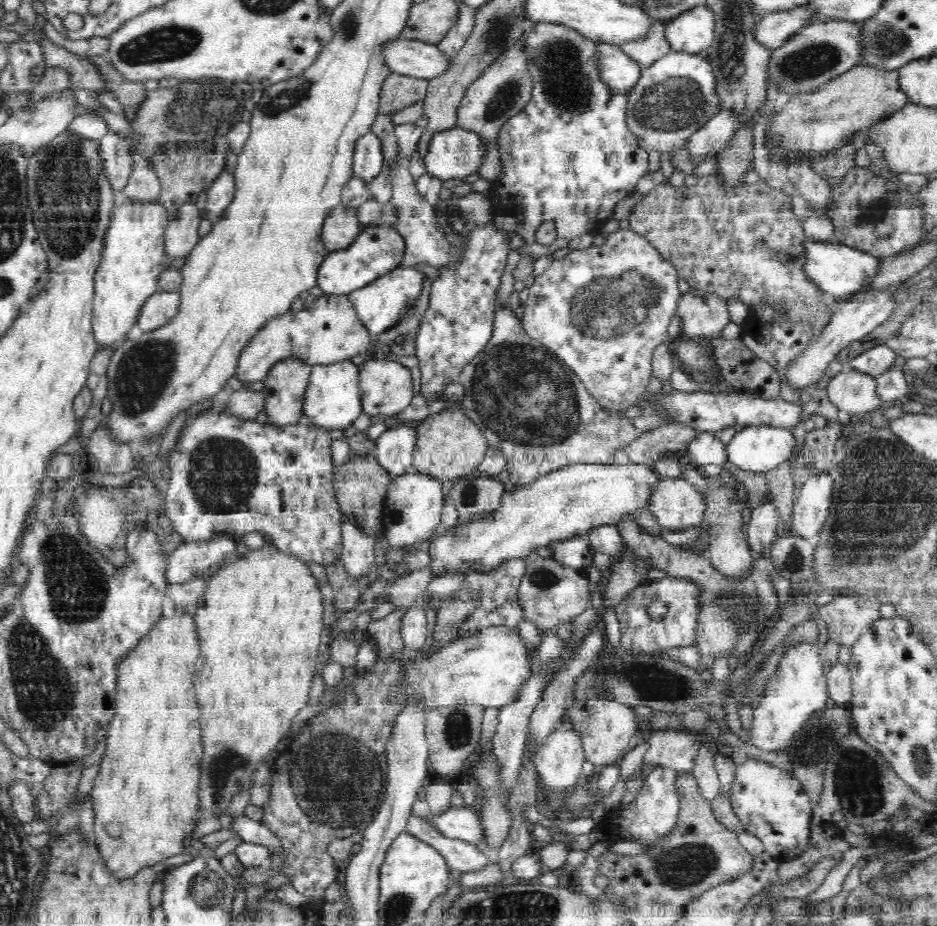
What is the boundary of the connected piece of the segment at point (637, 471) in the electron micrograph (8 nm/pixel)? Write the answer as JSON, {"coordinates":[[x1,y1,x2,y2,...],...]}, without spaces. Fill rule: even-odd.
{"coordinates":[[577,464,562,466,544,474,540,478,512,491,505,491,501,504,486,517,470,522,457,521,439,538,432,540,428,546,429,562,427,570,431,578,455,576,464,583,474,574,492,574,506,562,522,559,527,561,536,556,536,549,553,545,576,535,586,535,591,527,600,524,617,524,627,514,646,507,651,486,656,483,658,474,644,465,609,465]]}

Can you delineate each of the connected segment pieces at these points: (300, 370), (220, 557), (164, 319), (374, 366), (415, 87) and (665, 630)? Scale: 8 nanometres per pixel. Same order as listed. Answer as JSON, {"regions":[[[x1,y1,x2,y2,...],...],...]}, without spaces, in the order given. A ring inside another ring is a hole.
{"regions":[[[294,360,274,365,264,383,262,396,264,399,264,414,268,416,265,424,281,429,286,425,298,425,305,422,302,400,308,386,311,368,304,363]],[[216,537,207,542,185,542,178,546,172,554,167,556,165,580,169,586,176,586,176,584,183,584,194,580,194,578,201,578,205,574,209,574,214,568,222,565,226,556,233,556,234,548,232,540,225,537]],[[158,291,144,303,137,323,129,332,131,338,140,335,142,332,156,330,170,322,178,313,181,303,179,292]],[[372,357,364,363,358,374,361,405,364,412,371,417,396,415,407,407,416,391,416,373,409,370,401,363,387,361,380,357]],[[397,73,390,74,382,85,380,116,390,117,393,113,408,106,423,102,429,82]],[[669,575,656,580,656,582,644,581,622,598,614,608,620,623,621,646,627,648,630,653,636,651,652,655,664,648,692,645,699,612,696,596,697,587,694,584],[654,602,664,602,664,606,666,606,664,618,654,620,648,614,648,608]]]}

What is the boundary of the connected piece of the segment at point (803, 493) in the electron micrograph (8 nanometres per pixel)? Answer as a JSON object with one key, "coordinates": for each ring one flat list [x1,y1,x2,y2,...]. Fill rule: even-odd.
{"coordinates":[[822,470,796,489,789,525,793,534,810,539,820,532,830,512,834,481,828,470]]}

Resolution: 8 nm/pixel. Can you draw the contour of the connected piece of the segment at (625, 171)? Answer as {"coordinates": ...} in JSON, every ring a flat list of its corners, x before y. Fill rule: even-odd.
{"coordinates":[[558,23,527,24,524,33,525,38,527,38,527,44,533,48,531,52,532,64,530,64,530,75,534,79,533,98,530,100,530,104,526,106,524,112,510,118,499,131,497,144,500,157,500,162,498,162,500,165,500,176,496,176,496,178,490,180,490,186,488,186,485,194,487,200,494,207,496,214,504,214,505,216,516,214,520,216,520,225,514,231,513,238,514,241,521,238,524,240,523,246,518,249,520,258,528,257,530,261,535,262,538,258,542,258,542,256,552,254,559,248,566,247,568,242,574,237,599,231,601,226,614,215,616,204,633,194,636,191,637,182,648,173,648,153,642,151,635,144,635,141,631,140,631,136,629,136,625,118,627,98,618,97,616,94,610,93,610,90,607,90,607,86,600,81,595,66,594,43,592,41,584,38,574,29,559,25],[544,222,553,222,557,232,556,239,549,245,538,243,534,236,536,230]]}

